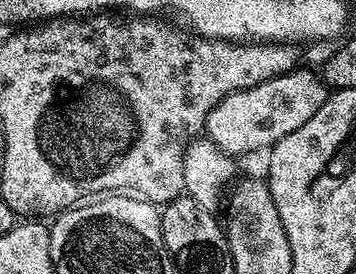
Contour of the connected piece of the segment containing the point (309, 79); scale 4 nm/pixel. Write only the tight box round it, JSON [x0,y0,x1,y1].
[204,68,327,156]

